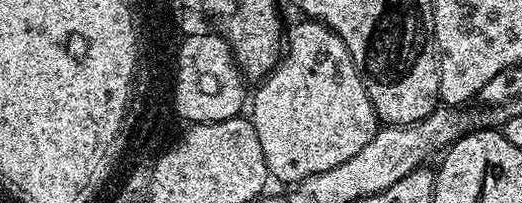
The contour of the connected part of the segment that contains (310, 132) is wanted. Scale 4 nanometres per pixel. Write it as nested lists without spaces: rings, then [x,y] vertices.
[[[301,21],[287,31],[287,50],[280,60],[279,66],[268,77],[260,80],[257,92],[252,92],[251,122],[255,133],[259,133],[259,145],[263,149],[263,157],[267,161],[267,169],[274,180],[296,185],[307,177],[323,173],[327,169],[335,169],[335,165],[343,165],[343,161],[351,161],[367,141],[375,137],[379,129],[379,120],[371,105],[371,97],[367,97],[367,89],[363,85],[360,73],[357,72],[351,53],[347,53],[347,45],[325,23]]]

